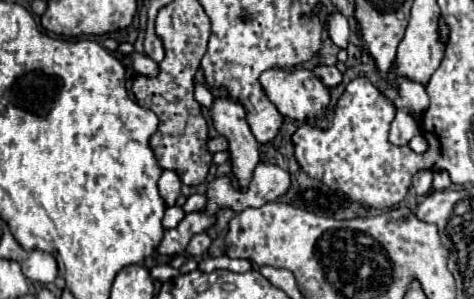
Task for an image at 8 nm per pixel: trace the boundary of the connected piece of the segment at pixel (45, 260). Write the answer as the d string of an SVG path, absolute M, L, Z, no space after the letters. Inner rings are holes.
M33 250L29 252L29 258L21 262L23 274L31 280L31 282L53 282L57 278L57 260L41 250Z

